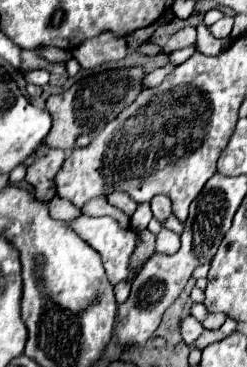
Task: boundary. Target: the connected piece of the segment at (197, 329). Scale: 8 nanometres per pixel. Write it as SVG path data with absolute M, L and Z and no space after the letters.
M187 316L183 322L181 322L181 336L183 336L183 342L187 342L189 346L195 344L195 340L205 332L203 324L197 322L193 316Z

